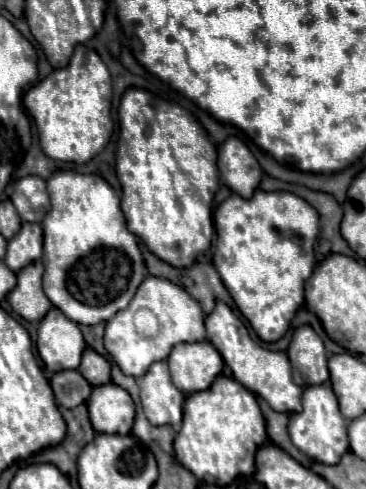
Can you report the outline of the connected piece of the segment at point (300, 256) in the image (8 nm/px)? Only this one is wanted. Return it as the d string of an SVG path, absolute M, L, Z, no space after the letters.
M257 189L253 199L241 199L233 193L215 211L215 231L217 243L213 265L219 271L223 285L227 287L237 309L251 323L259 339L267 343L279 341L287 333L297 309L304 305L305 281L313 273L315 265L313 245L319 233L317 211L305 199L287 191L267 193Z

